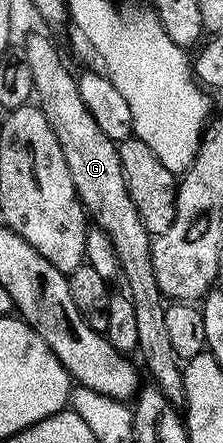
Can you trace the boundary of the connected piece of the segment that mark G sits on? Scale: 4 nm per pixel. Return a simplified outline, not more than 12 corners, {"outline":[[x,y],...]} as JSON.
{"outline":[[54,43],[23,54],[79,199],[113,241],[152,382],[184,408],[152,236]]}

